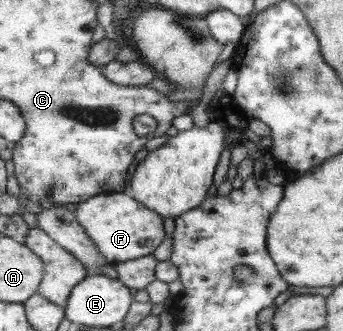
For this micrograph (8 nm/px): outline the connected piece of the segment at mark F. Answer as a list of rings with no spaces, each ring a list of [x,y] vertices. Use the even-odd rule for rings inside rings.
[[[125,193],[101,194],[75,206],[73,212],[108,262],[122,263],[153,254],[163,242],[163,217]]]

